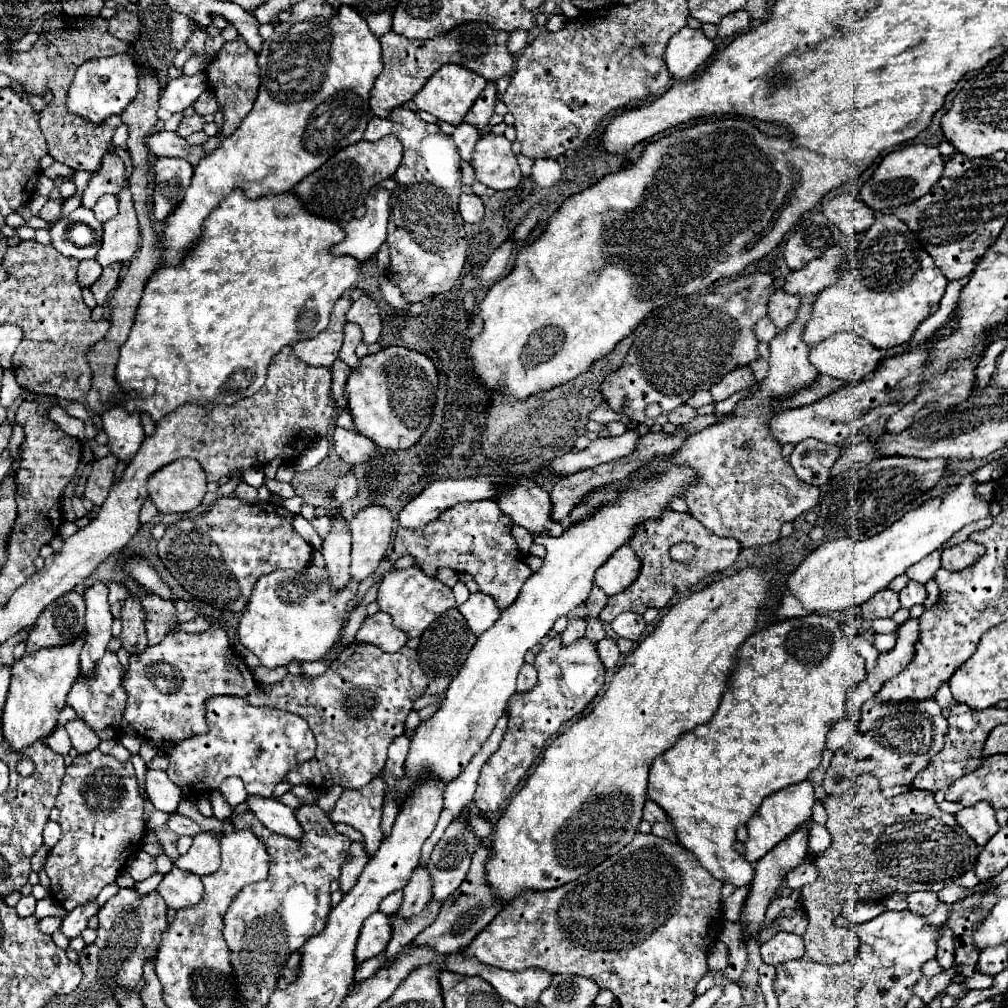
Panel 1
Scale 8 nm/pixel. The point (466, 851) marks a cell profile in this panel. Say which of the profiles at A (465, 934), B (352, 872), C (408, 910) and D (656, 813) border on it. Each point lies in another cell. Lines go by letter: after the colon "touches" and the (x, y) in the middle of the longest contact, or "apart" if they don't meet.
A: touches (465, 876)
B: apart
C: touches (430, 879)
D: apart

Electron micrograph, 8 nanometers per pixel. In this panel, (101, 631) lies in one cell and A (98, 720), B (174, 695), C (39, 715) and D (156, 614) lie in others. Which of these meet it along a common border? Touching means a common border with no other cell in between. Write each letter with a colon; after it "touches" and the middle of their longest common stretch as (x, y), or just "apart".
A: touches (95, 668)
B: apart
C: touches (80, 652)
D: apart

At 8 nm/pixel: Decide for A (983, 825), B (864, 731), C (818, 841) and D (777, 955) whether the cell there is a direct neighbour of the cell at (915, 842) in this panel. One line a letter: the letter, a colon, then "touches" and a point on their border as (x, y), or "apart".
A: touches (966, 832)
B: touches (852, 783)
C: touches (829, 843)
D: touches (803, 944)

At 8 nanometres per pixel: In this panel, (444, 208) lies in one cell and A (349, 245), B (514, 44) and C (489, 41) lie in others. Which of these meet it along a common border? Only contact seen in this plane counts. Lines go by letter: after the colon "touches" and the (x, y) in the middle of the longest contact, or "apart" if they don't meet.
A: touches (388, 216)
B: apart
C: touches (390, 112)

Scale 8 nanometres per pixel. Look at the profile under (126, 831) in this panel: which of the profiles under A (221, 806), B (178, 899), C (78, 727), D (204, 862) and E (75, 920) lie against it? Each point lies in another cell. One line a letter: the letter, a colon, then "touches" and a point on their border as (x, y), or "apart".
A: apart
B: apart
C: touches (88, 751)
D: apart
E: touches (82, 904)

